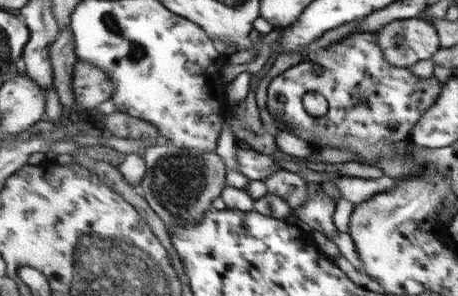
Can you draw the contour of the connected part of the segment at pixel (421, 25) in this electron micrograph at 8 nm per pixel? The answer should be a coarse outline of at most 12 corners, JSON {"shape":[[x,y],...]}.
{"shape":[[397,19],[378,32],[386,61],[410,67],[441,49],[434,24]]}

